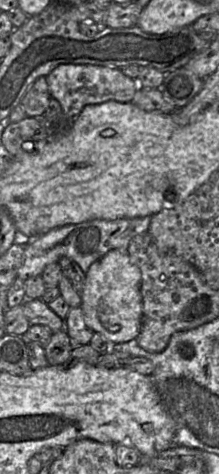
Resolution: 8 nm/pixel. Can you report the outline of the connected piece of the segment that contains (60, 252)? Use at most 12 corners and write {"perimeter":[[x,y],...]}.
{"perimeter":[[151,216],[68,224],[24,246],[17,277],[67,257],[84,273],[149,229]]}

